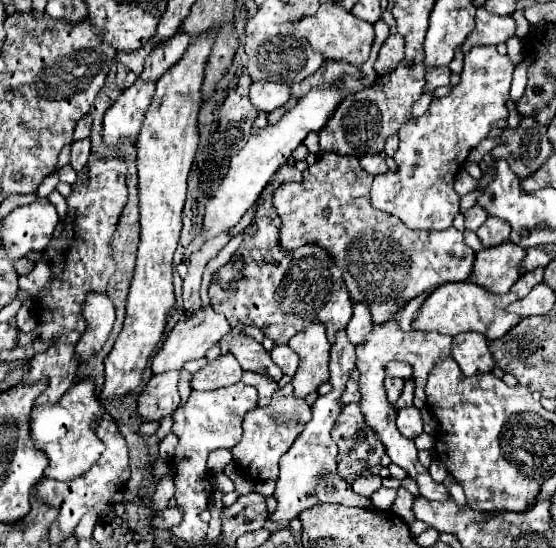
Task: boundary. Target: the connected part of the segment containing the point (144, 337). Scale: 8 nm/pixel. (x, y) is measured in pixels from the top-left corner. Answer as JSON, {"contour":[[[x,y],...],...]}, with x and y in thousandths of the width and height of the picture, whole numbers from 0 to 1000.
{"contour":[[[376,55],[354,66],[326,109],[282,146],[282,164],[261,204],[254,241],[246,248],[246,310],[250,310],[252,440],[246,485],[228,536],[228,573],[218,609],[203,639],[189,653],[189,708],[185,726],[214,726],[254,701],[257,675],[268,650],[282,635],[300,573],[315,558],[311,536],[311,464],[326,427],[326,383],[333,372],[336,321],[347,299],[358,237],[354,212],[365,186],[362,153],[369,142],[369,117],[379,99],[387,58]]]}

